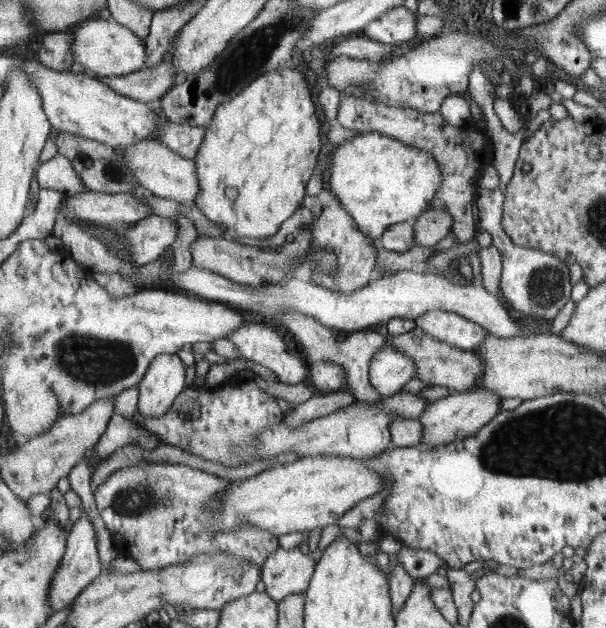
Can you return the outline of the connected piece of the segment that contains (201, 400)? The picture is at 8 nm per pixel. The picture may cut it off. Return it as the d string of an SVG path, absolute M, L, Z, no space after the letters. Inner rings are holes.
M227 379L223 387L216 389L195 385L185 387L165 416L144 417L137 409L131 422L155 434L163 445L179 446L206 460L219 461L225 467L232 467L256 460L257 455L253 453L256 437L268 431L269 427L279 424L284 417L277 397L271 396L253 382L241 380L238 383ZM241 448L245 448L245 451L237 455L236 449Z

